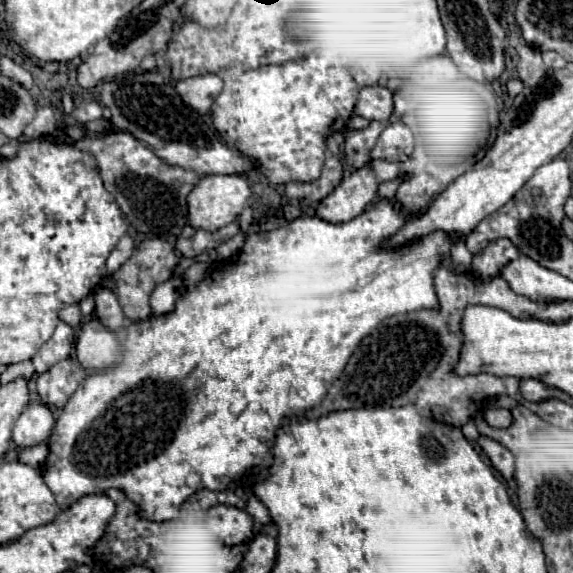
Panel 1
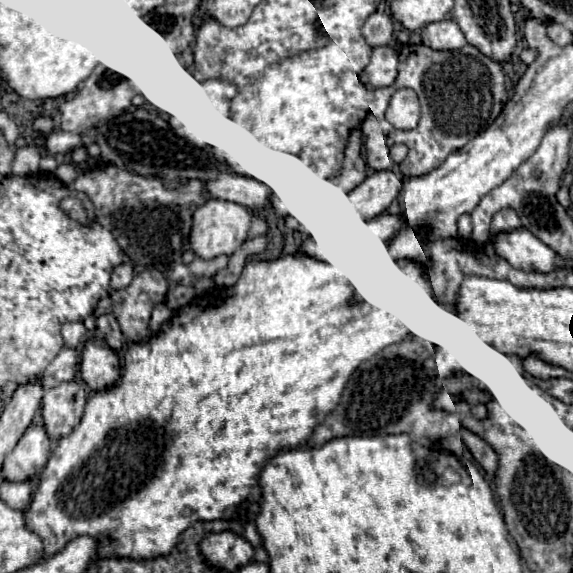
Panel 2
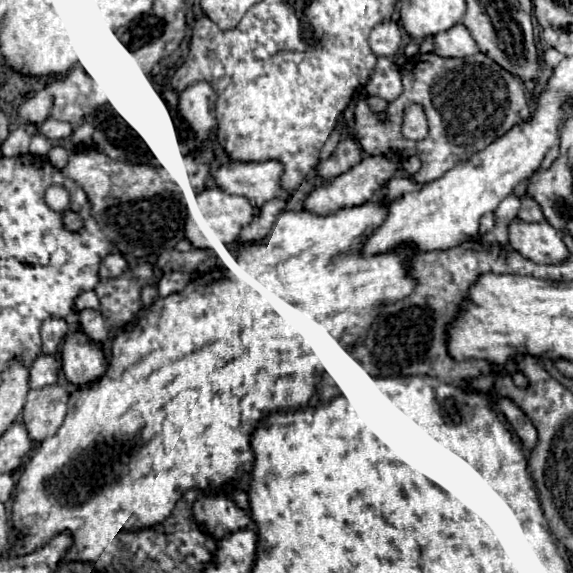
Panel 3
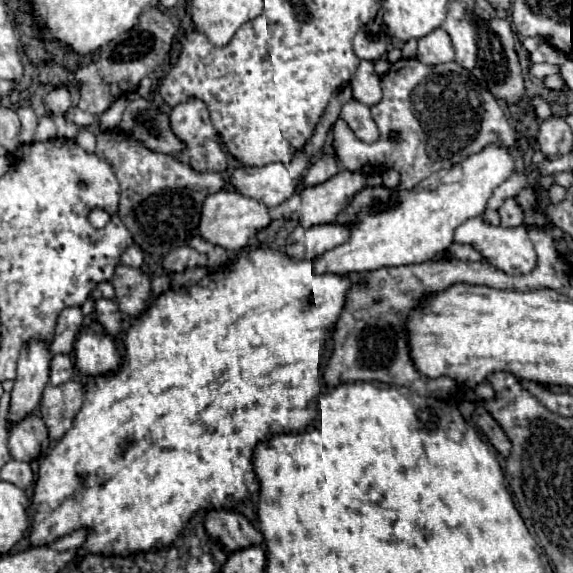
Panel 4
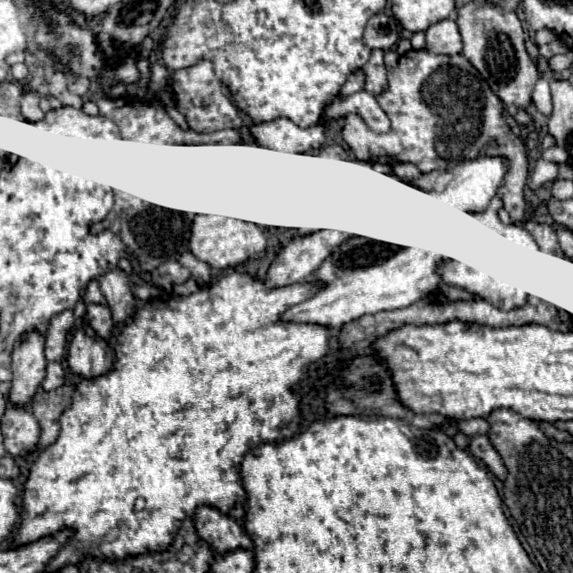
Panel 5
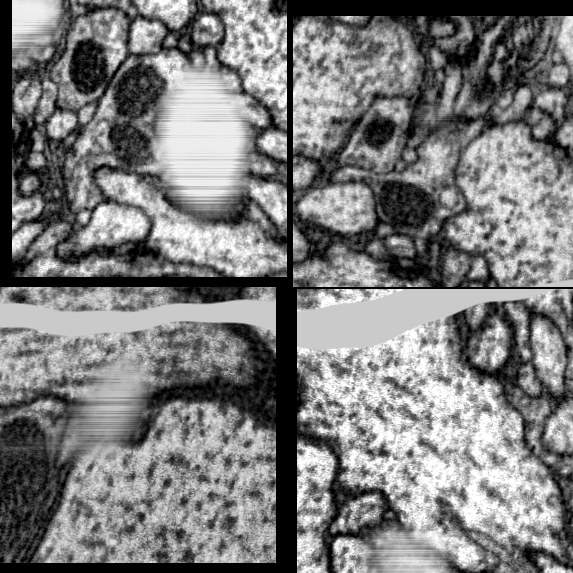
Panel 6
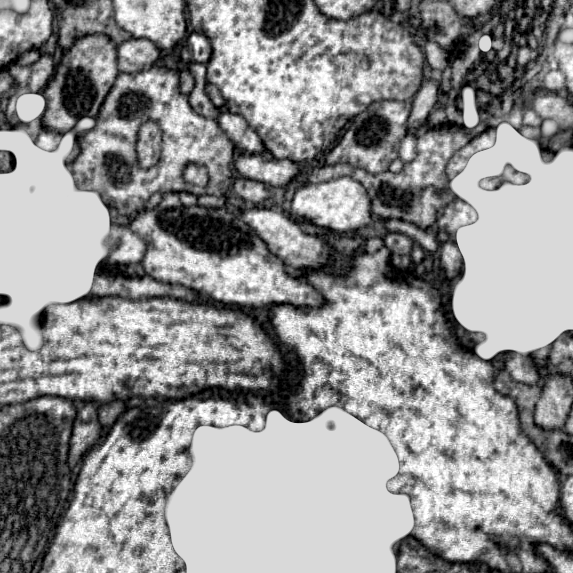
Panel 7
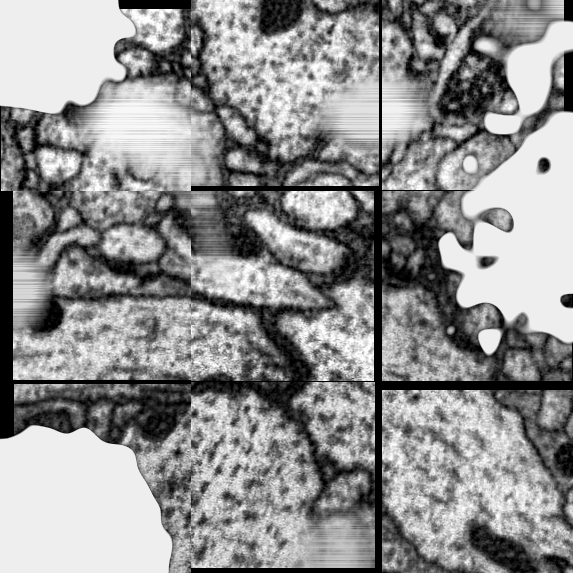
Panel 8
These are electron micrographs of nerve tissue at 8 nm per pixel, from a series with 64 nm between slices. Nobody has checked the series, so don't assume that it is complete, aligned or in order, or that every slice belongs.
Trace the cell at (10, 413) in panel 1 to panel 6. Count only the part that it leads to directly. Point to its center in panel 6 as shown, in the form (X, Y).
(549, 354)

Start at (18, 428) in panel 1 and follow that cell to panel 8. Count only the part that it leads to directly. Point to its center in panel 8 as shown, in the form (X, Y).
(558, 397)

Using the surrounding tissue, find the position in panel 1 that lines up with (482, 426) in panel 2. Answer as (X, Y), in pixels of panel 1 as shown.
(500, 430)

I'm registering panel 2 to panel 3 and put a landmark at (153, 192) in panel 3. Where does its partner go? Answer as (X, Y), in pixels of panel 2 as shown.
(163, 201)

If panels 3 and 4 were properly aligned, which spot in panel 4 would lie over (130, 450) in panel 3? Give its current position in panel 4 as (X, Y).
(153, 440)

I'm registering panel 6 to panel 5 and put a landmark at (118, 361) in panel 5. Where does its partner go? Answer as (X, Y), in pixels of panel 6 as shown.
(459, 357)

